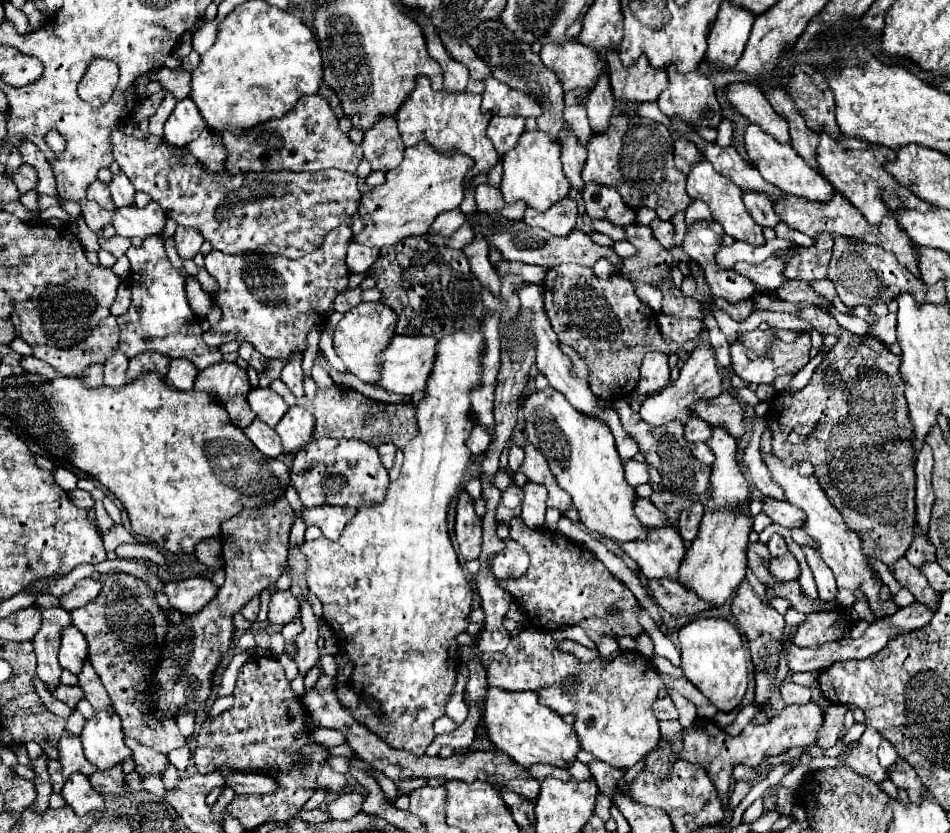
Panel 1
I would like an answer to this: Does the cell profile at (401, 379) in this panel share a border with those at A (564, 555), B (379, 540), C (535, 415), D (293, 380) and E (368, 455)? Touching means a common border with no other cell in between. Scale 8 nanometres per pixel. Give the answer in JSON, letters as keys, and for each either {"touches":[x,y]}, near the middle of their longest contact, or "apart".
{"A":"apart","B":{"touches":[431,366]},"C":"apart","D":"apart","E":"apart"}

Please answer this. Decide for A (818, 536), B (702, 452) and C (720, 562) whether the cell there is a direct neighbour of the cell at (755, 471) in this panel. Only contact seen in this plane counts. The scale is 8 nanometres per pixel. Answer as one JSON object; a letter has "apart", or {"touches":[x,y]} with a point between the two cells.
{"A":{"touches":[770,475]},"B":"apart","C":{"touches":[745,476]}}

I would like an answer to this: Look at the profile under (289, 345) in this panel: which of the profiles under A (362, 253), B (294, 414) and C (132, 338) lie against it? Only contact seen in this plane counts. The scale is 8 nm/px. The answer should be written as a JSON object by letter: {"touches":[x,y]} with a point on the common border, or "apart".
{"A":{"touches":[345,258]},"B":"apart","C":{"touches":[208,344]}}

